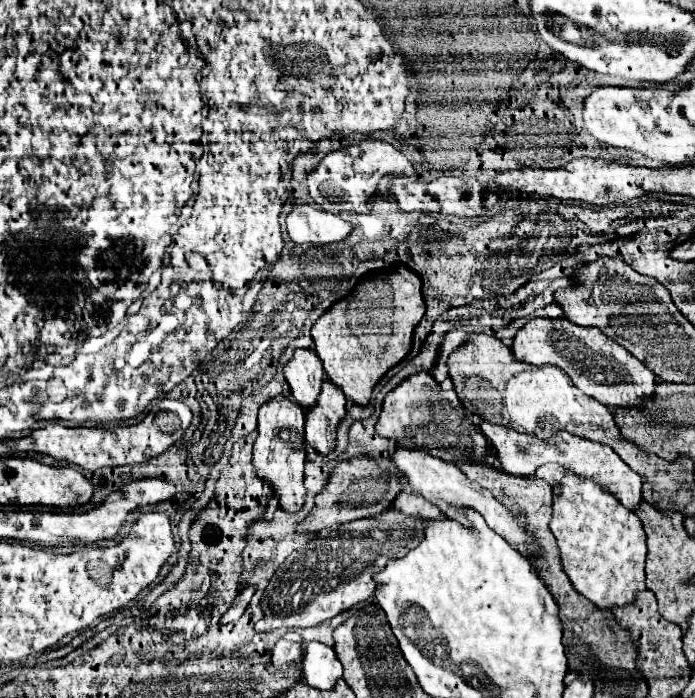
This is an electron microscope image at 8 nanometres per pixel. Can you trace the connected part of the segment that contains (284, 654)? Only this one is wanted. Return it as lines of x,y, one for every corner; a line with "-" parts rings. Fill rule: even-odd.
281,639
275,649
273,649
273,665
279,669
289,669
289,667
299,667
299,661
303,657
301,643
285,641

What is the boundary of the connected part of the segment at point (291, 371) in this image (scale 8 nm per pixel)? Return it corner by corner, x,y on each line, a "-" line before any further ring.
297,349
293,359
283,367
283,373
297,405
313,409
325,379
323,363
317,359
317,353
313,349

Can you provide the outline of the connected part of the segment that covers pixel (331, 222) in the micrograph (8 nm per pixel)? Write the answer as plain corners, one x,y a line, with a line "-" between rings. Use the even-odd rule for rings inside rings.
310,204
299,205
286,215
286,229
293,243
303,247
339,243
353,231
351,223
343,221
339,215
315,209

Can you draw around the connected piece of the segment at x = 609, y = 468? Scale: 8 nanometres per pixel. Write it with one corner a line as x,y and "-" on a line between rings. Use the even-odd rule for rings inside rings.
483,421
479,429
481,433
485,433
485,437
495,447
503,469
511,475
533,475
535,469
545,463
559,463
559,465
565,465
575,475
597,479
597,483
601,483
605,489
611,489
621,499
621,503
631,511
635,511
643,499
641,497
641,477
631,467
627,467
627,463
623,463
623,459
607,445
569,435
565,431
555,433
551,439
539,439
535,435
517,433
513,429
491,425
487,421

